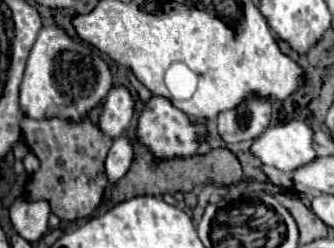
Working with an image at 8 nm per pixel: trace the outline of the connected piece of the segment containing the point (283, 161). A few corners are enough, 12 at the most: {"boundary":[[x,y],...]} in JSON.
{"boundary":[[298,120],[252,144],[266,166],[294,172],[316,160],[314,130]]}

